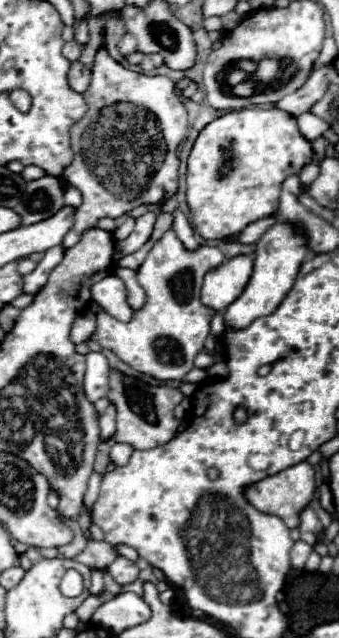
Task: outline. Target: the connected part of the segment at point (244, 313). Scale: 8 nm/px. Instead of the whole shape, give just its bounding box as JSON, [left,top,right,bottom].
[223,222,309,330]

